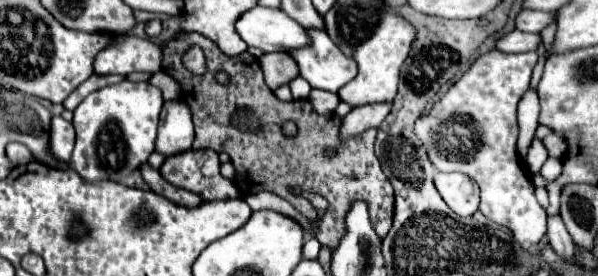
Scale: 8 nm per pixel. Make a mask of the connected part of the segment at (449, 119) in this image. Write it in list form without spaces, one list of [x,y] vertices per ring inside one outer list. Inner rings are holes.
[[[493,50],[479,56],[471,70],[415,126],[433,166],[439,172],[461,172],[473,178],[481,188],[479,210],[495,224],[509,228],[523,250],[537,246],[547,232],[547,214],[535,200],[529,174],[515,150],[519,134],[517,104],[529,88],[537,60],[537,52],[505,54]]]

